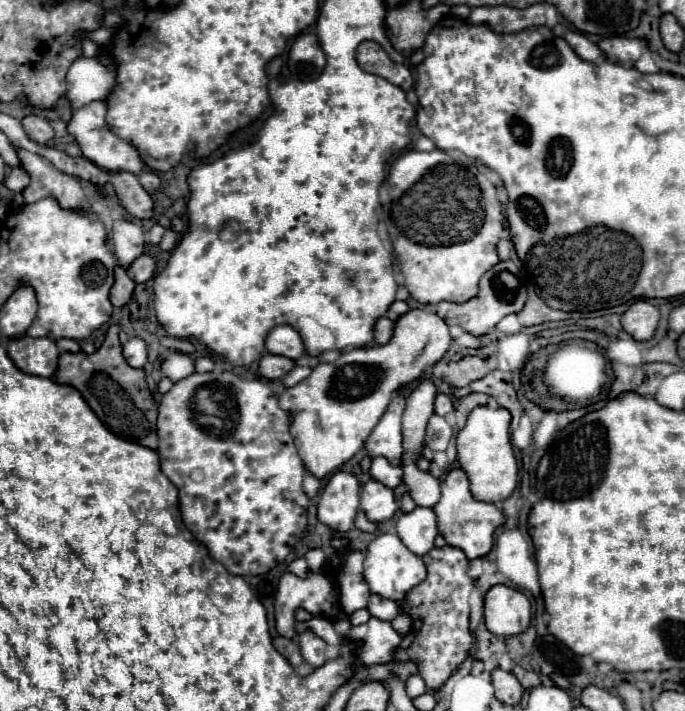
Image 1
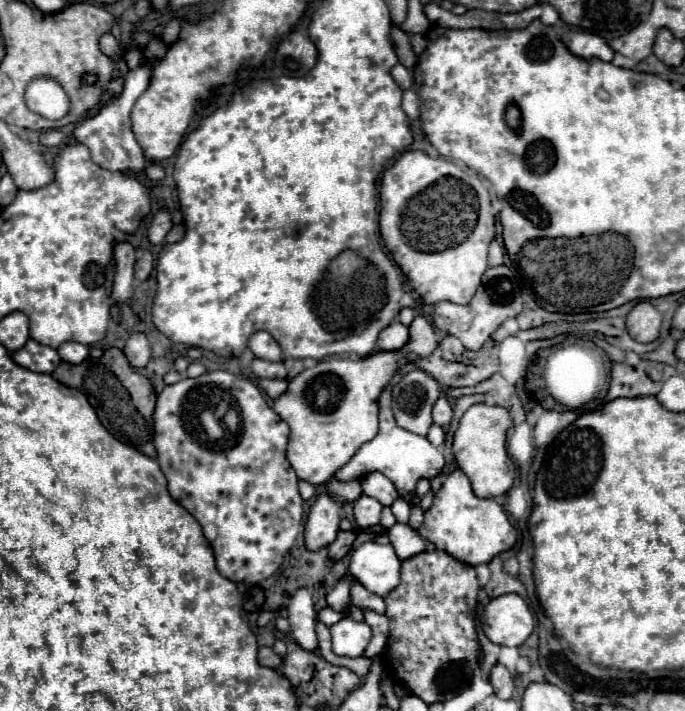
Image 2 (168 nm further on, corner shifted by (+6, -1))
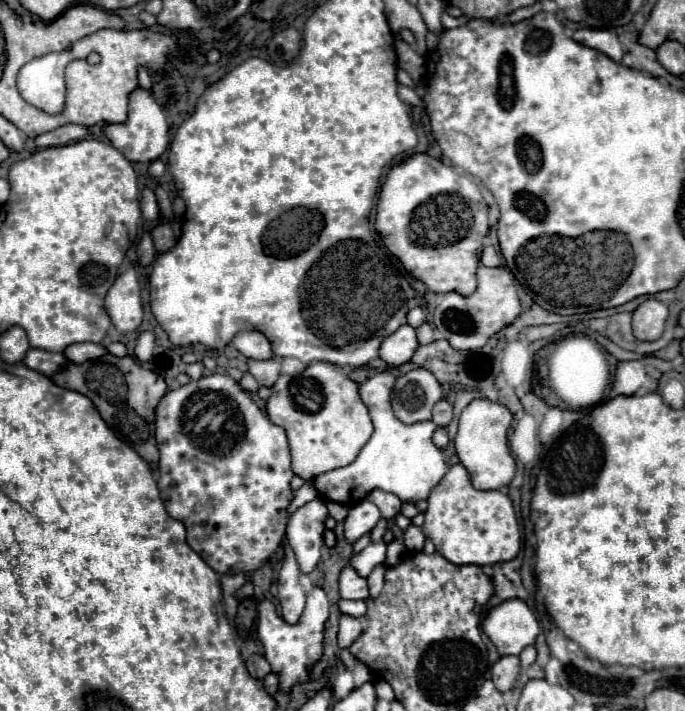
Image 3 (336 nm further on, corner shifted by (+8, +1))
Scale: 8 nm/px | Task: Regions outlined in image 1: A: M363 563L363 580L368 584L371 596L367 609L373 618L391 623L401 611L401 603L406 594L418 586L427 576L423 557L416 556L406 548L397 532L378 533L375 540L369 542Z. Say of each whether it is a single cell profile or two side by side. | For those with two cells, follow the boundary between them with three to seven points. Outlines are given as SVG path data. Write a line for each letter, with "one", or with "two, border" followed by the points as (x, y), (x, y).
A: two, border (371, 594), (377, 593), (400, 603)

